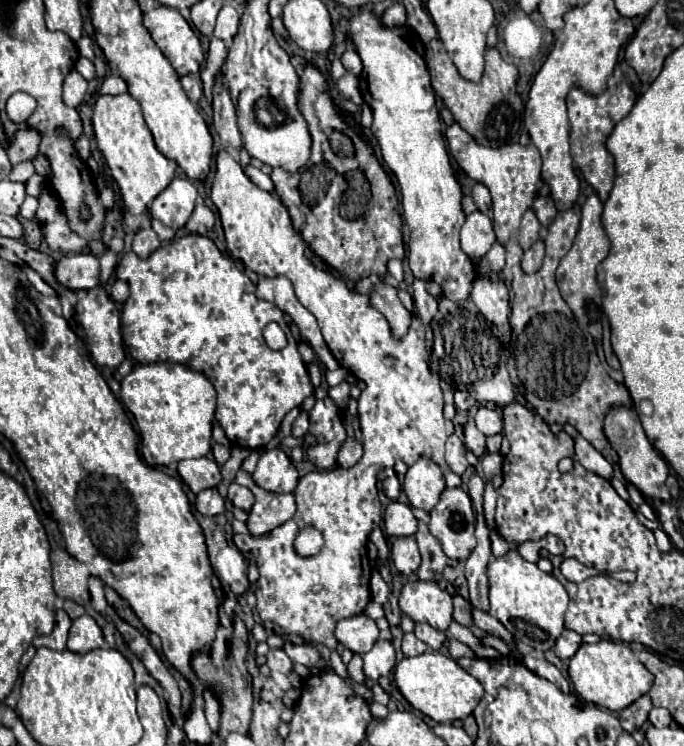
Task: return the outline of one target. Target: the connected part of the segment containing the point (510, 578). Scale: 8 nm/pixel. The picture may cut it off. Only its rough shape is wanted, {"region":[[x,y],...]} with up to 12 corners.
{"region":[[516,549],[488,565],[490,615],[550,651],[566,587]]}

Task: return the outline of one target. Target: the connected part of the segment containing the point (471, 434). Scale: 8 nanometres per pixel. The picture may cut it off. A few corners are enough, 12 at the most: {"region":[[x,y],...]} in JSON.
{"region":[[470,419],[464,427],[464,445],[476,455],[486,453],[486,437]]}

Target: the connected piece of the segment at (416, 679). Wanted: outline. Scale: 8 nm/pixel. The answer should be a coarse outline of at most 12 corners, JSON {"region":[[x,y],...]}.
{"region":[[432,649],[404,657],[394,683],[436,723],[466,719],[482,685]]}

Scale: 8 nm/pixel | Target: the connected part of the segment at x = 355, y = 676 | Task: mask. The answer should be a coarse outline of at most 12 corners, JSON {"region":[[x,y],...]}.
{"region":[[358,655],[346,665],[348,675],[356,683],[364,683],[362,659]]}

